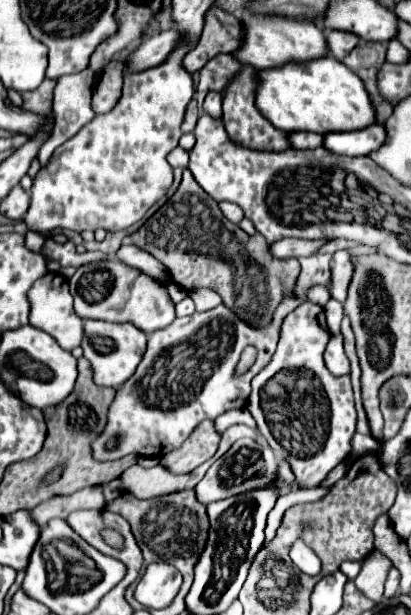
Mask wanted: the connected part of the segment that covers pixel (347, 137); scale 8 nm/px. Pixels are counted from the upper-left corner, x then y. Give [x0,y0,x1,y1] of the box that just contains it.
[324,124,386,156]

